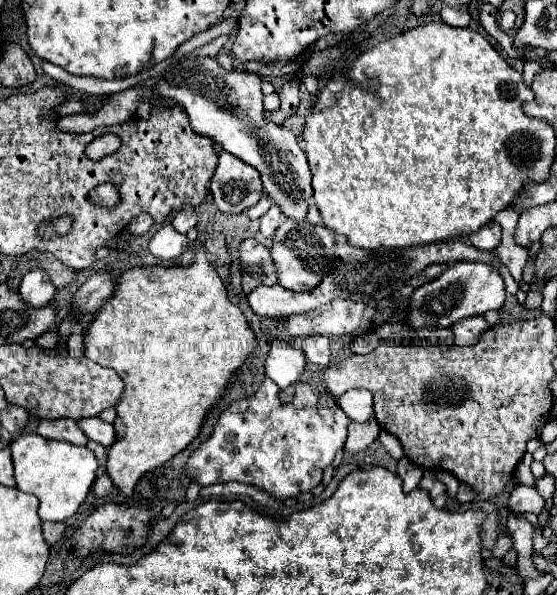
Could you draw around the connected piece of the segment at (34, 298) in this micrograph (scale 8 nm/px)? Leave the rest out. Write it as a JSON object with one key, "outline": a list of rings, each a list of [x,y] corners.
{"outline":[[[32,269],[30,273],[26,273],[22,277],[22,283],[20,283],[20,295],[22,299],[32,305],[32,307],[44,307],[46,303],[52,301],[56,289],[54,285],[50,283],[48,275],[42,271],[42,269]]]}

